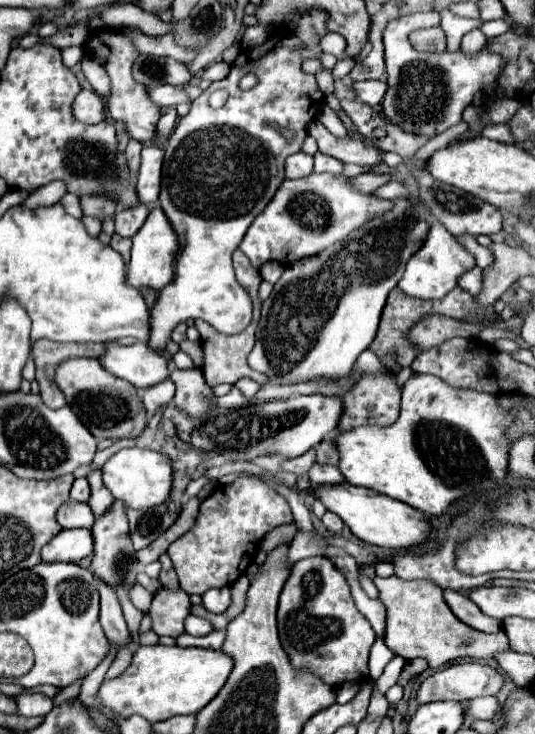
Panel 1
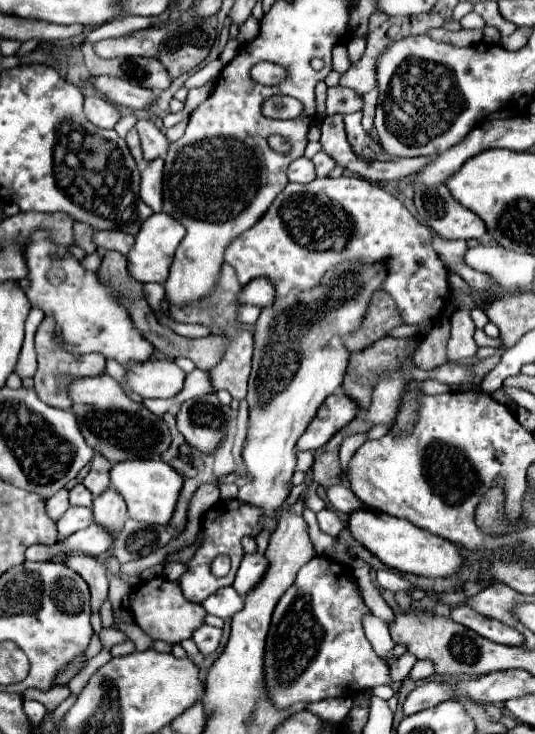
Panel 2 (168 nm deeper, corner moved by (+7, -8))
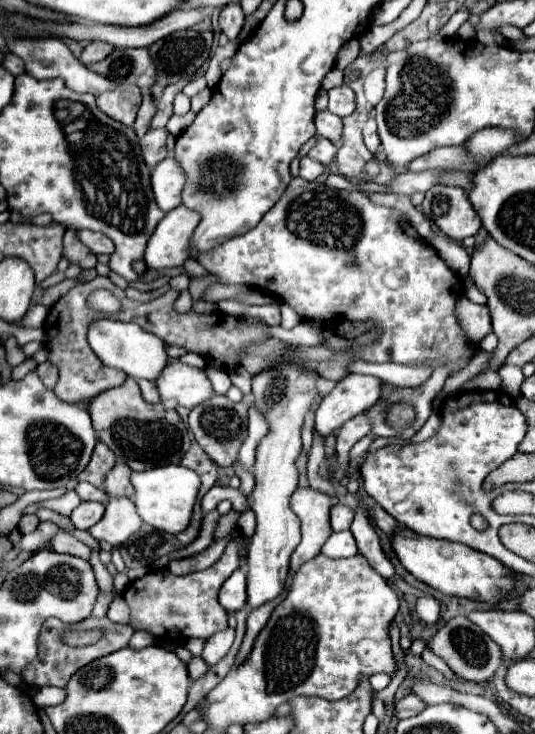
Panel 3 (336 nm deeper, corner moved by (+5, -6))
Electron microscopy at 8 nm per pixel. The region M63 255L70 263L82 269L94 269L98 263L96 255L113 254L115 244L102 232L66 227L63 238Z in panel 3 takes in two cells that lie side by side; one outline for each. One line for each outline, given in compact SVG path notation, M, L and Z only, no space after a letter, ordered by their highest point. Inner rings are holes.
M66 227L63 238L63 255L70 263L75 263L82 269L94 269L98 263L96 254L89 251L78 237L78 229Z
M80 230L78 231L79 240L89 248L90 252L94 254L113 254L115 252L115 244L102 232L94 230Z

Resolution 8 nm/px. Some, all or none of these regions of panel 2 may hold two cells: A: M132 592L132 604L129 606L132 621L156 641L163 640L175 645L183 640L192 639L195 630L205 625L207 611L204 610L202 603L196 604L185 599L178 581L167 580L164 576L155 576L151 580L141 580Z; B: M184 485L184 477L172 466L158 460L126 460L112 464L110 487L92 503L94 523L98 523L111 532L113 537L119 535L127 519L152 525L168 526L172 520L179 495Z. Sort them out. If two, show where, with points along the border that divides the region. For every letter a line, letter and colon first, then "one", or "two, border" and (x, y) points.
A: one
B: two, border (110, 487), (123, 498), (128, 518)

